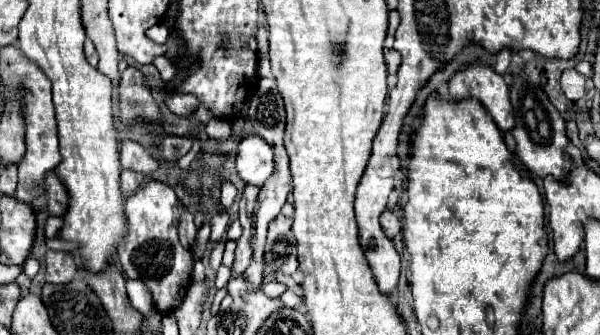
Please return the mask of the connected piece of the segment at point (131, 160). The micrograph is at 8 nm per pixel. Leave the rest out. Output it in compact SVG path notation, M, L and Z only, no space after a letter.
M122 140L120 160L124 170L134 170L142 174L150 174L158 168L158 160L134 140Z

